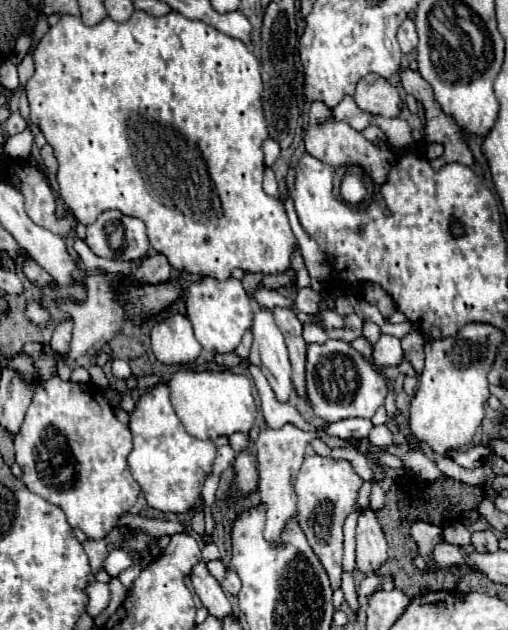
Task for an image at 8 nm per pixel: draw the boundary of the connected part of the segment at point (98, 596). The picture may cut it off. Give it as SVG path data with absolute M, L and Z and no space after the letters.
M92 581L84 589L88 595L88 605L86 611L104 611L104 603L110 603L110 591L104 591L104 583Z

